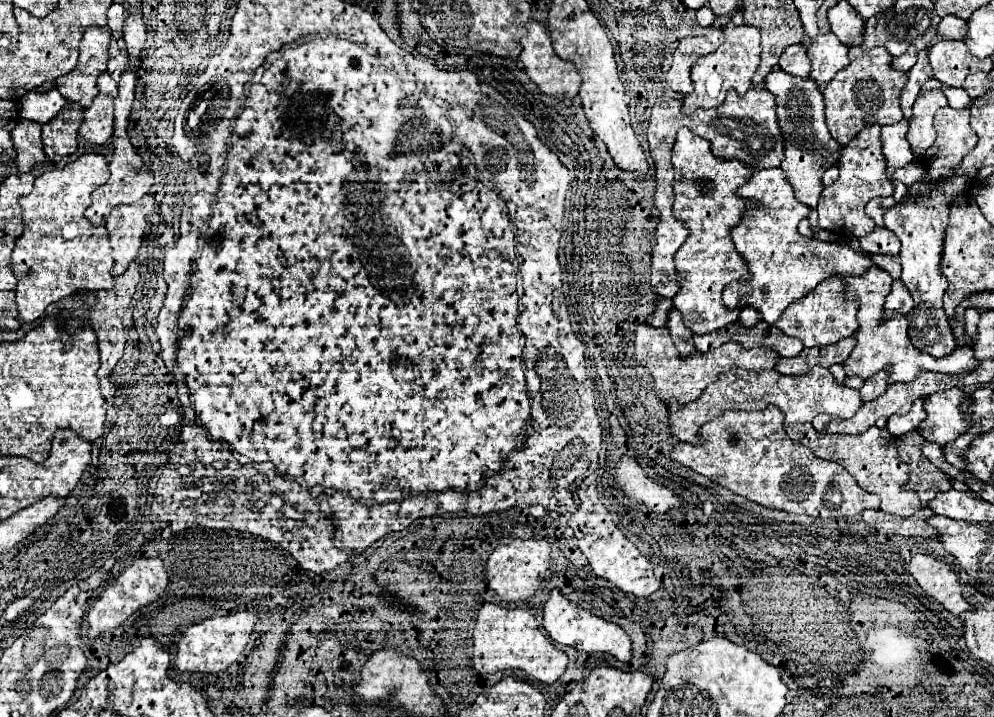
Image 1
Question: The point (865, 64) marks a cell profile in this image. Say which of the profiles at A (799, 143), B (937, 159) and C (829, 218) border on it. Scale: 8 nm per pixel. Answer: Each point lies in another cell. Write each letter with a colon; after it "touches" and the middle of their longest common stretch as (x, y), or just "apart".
A: touches (826, 123)
B: apart
C: touches (861, 130)

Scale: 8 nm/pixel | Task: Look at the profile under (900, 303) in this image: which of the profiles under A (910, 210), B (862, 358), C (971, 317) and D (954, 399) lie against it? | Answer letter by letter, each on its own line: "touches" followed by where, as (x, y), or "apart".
A: touches (910, 294)
B: touches (883, 306)
C: apart
D: apart

